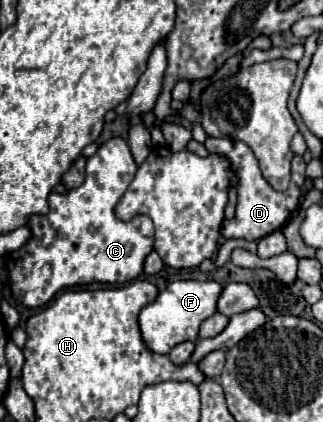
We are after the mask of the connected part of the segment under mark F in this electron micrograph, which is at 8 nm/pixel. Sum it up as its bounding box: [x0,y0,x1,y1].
[140,280,224,354]

